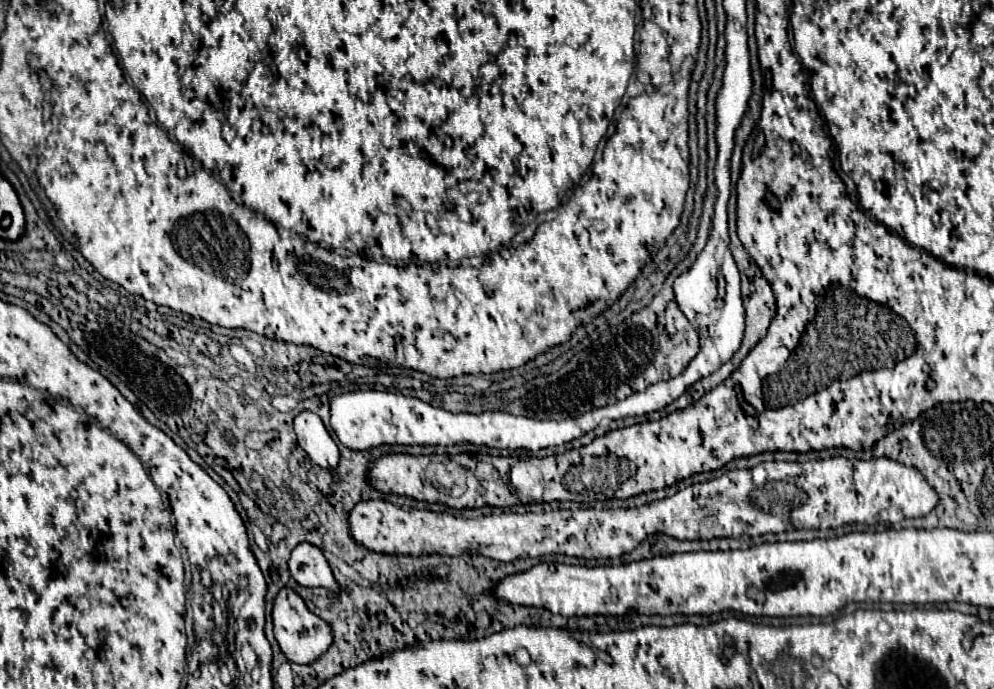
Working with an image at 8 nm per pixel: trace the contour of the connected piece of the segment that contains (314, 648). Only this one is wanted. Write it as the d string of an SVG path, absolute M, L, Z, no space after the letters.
M279 593L275 599L275 607L273 607L273 631L275 631L275 639L281 645L281 651L285 653L285 657L289 661L307 665L313 663L319 655L323 655L333 643L333 631L329 627L329 623L323 621L321 617L311 613L305 605L305 601L291 593Z

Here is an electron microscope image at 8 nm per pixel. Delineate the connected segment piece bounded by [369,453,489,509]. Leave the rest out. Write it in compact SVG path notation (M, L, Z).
M391 453L391 455L385 455L381 459L377 459L369 471L369 483L383 491L383 493L397 493L397 495L407 495L407 497L413 497L413 499L419 499L419 501L429 501L429 503L445 503L450 508L465 509L465 508L478 508L481 503L489 505L487 497L479 499L479 503L475 499L467 499L463 494L459 498L449 497L445 493L439 493L427 479L425 479L425 468L431 462L430 456L425 455L401 455L401 453Z

